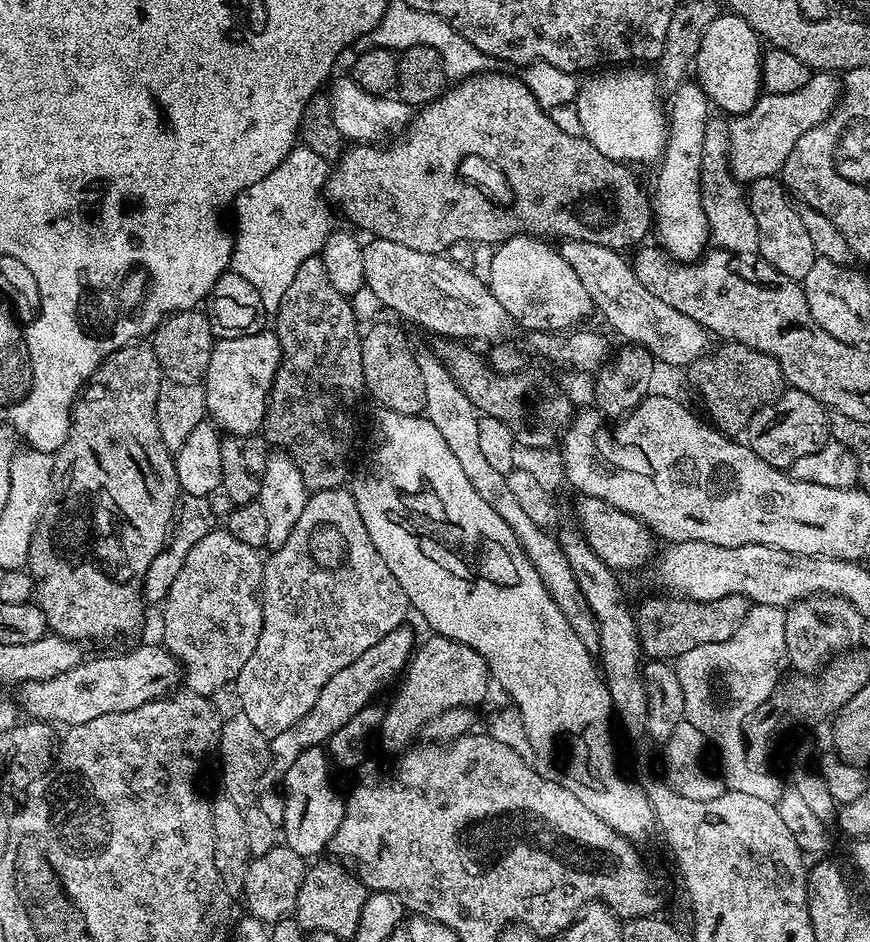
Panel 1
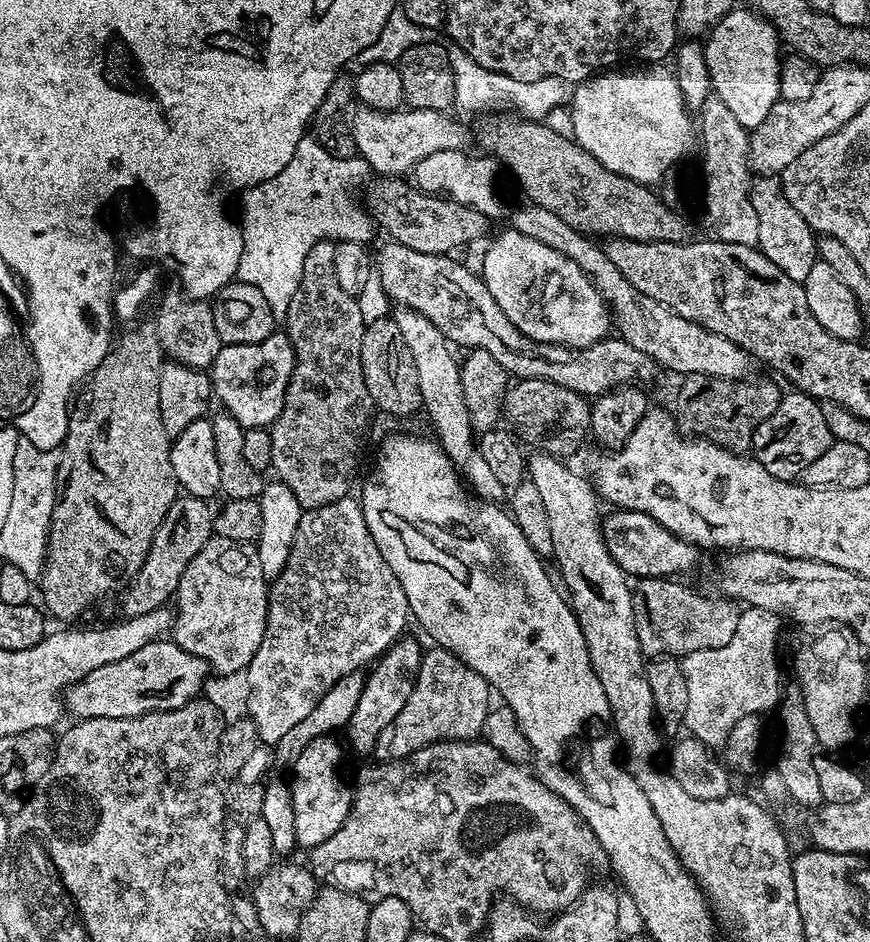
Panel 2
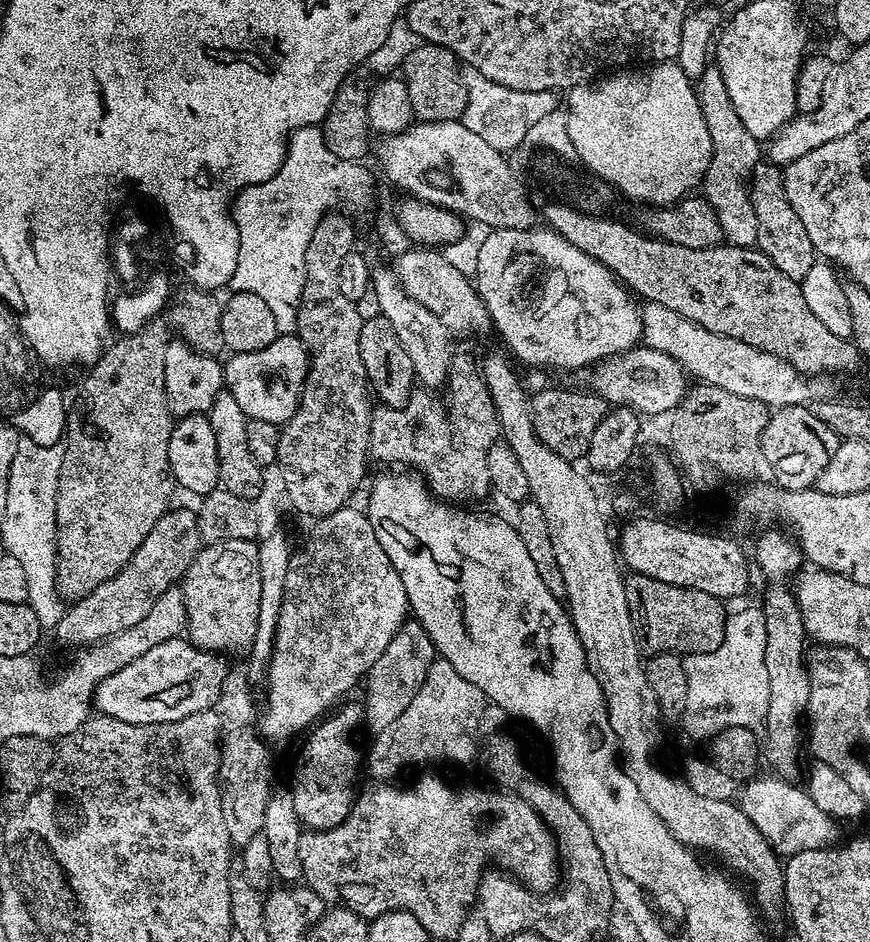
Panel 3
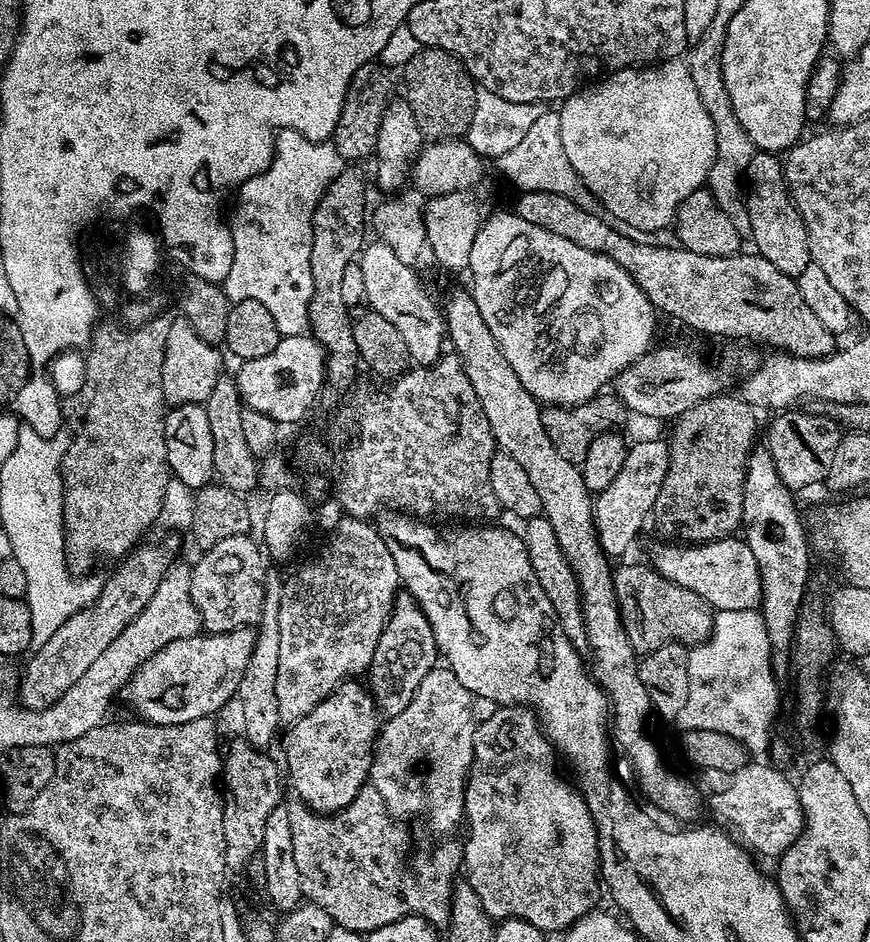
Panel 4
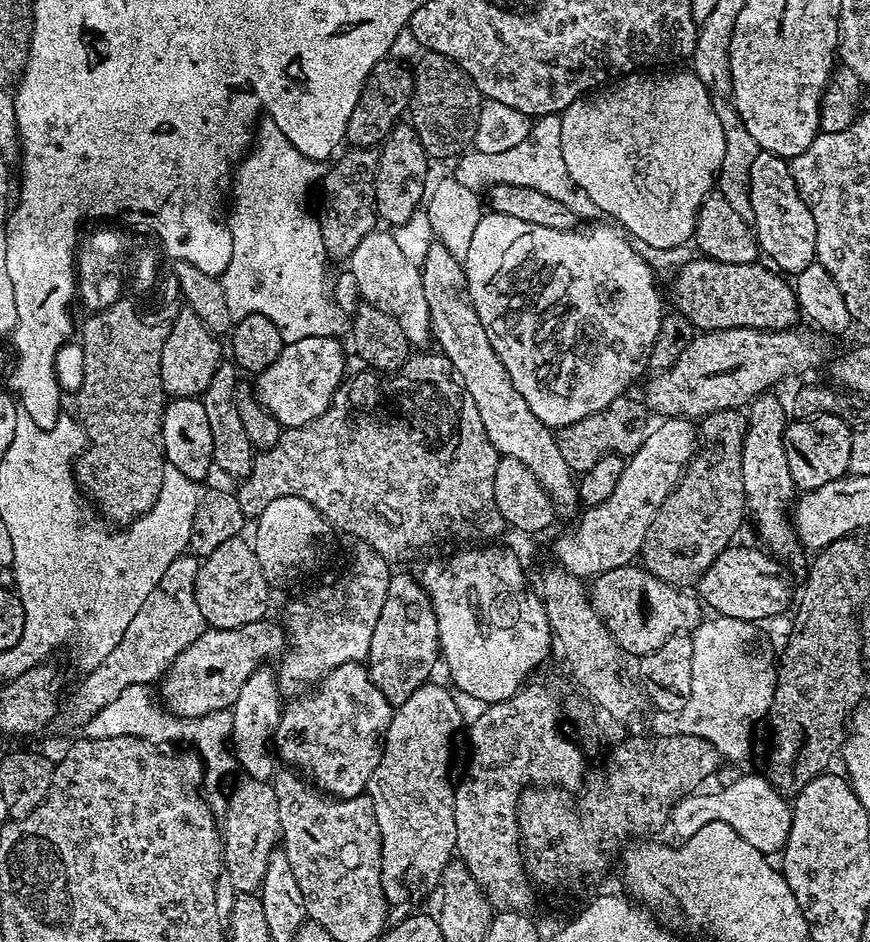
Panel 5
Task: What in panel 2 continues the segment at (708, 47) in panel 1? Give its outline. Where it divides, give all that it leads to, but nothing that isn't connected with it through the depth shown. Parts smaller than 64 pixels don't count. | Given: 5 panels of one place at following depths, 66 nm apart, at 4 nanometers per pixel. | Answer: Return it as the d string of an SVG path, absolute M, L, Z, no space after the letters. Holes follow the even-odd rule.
M736 6L711 27L703 46L713 93L726 102L744 128L757 128L781 99L782 41L776 28L759 12L747 6Z

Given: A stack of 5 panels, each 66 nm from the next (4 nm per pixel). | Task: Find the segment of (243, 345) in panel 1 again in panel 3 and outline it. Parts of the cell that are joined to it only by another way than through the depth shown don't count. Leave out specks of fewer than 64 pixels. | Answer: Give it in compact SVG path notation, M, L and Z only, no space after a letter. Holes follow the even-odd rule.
M280 334L266 350L237 352L227 358L223 361L225 389L234 394L249 420L283 426L296 413L308 373L308 352L299 336Z

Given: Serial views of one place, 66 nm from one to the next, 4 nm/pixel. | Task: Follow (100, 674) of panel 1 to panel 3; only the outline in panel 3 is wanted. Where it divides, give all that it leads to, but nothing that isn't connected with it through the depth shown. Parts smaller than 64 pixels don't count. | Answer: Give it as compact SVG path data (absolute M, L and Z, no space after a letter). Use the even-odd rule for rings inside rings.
M177 638L161 642L159 646L146 650L142 658L134 658L122 670L110 674L110 678L102 678L96 687L94 708L99 715L118 718L118 722L134 722L135 724L161 724L162 722L176 722L178 718L186 718L189 714L196 714L207 708L212 708L219 698L223 682L230 669L229 662L219 652L207 652L194 646L187 638Z

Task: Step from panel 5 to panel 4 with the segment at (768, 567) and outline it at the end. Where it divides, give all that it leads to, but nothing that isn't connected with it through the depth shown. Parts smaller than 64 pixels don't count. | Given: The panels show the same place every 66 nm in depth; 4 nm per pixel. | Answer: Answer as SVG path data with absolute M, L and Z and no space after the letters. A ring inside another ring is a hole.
M743 538L709 540L702 544L660 542L652 552L651 567L685 593L702 598L716 612L759 609L764 598L760 567Z

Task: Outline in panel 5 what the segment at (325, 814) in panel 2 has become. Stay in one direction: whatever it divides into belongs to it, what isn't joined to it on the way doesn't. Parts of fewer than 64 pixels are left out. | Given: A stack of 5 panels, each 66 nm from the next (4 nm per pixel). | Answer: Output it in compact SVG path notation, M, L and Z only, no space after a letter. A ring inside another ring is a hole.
M363 663L343 664L320 681L319 685L283 705L281 721L274 739L274 752L287 767L299 770L322 792L338 800L363 796L368 791L370 778L378 770L380 751L384 748L384 735L392 721L394 706L382 698L382 690L374 686Z

